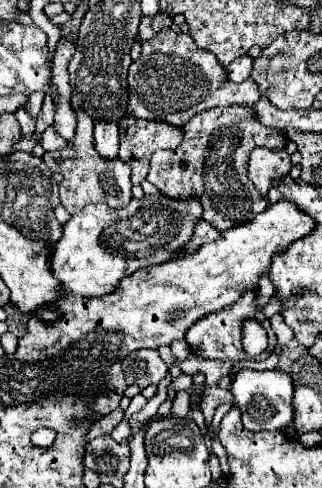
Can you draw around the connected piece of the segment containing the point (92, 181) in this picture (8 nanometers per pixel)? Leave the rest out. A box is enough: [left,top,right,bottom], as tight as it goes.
[43,111,131,215]

